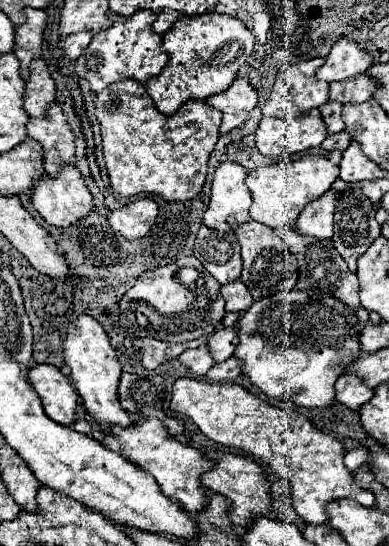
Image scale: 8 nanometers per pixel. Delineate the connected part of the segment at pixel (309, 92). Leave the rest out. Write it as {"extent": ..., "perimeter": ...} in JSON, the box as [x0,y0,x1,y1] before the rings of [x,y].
{"extent":[262,57,328,119],"perimeter":[[[316,57],[310,61],[302,61],[296,65],[284,65],[276,77],[276,83],[272,87],[268,103],[262,107],[262,113],[266,117],[280,117],[280,119],[290,119],[290,117],[300,117],[306,111],[320,107],[328,101],[328,83],[316,79],[316,71],[324,65],[324,59]]]}

